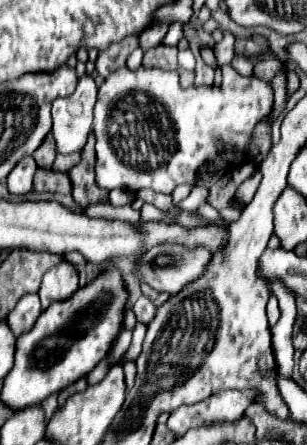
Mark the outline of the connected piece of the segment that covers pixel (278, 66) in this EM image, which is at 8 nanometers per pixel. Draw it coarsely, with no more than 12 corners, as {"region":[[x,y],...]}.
{"region":[[264,59],[254,65],[254,77],[272,83],[282,73],[280,59]]}

